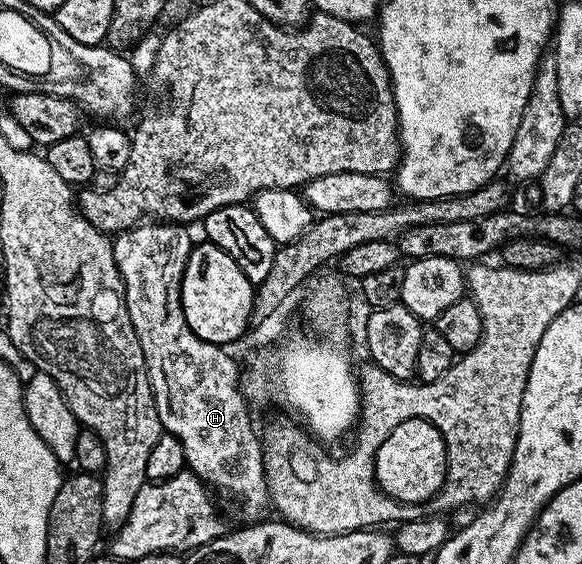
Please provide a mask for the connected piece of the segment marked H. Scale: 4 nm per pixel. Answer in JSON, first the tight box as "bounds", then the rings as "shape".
{"bounds":[112,222,270,518],"shape":[[[141,222],[136,227],[119,233],[112,240],[114,262],[124,283],[124,297],[130,310],[130,322],[134,322],[142,354],[146,358],[161,429],[182,442],[187,471],[203,480],[209,489],[217,493],[220,491],[234,503],[240,504],[242,515],[260,518],[265,515],[264,507],[267,509],[270,501],[262,462],[262,440],[258,435],[258,428],[256,432],[255,426],[252,425],[252,416],[248,413],[249,401],[244,399],[242,368],[240,372],[235,358],[228,353],[231,351],[198,338],[198,334],[190,330],[186,314],[182,310],[182,278],[194,247],[194,239],[192,240],[188,231],[182,224]]]}

